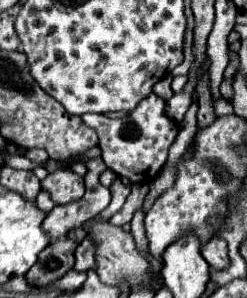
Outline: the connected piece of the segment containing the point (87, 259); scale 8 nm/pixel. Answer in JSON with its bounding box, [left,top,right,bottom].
[76,237,96,271]

